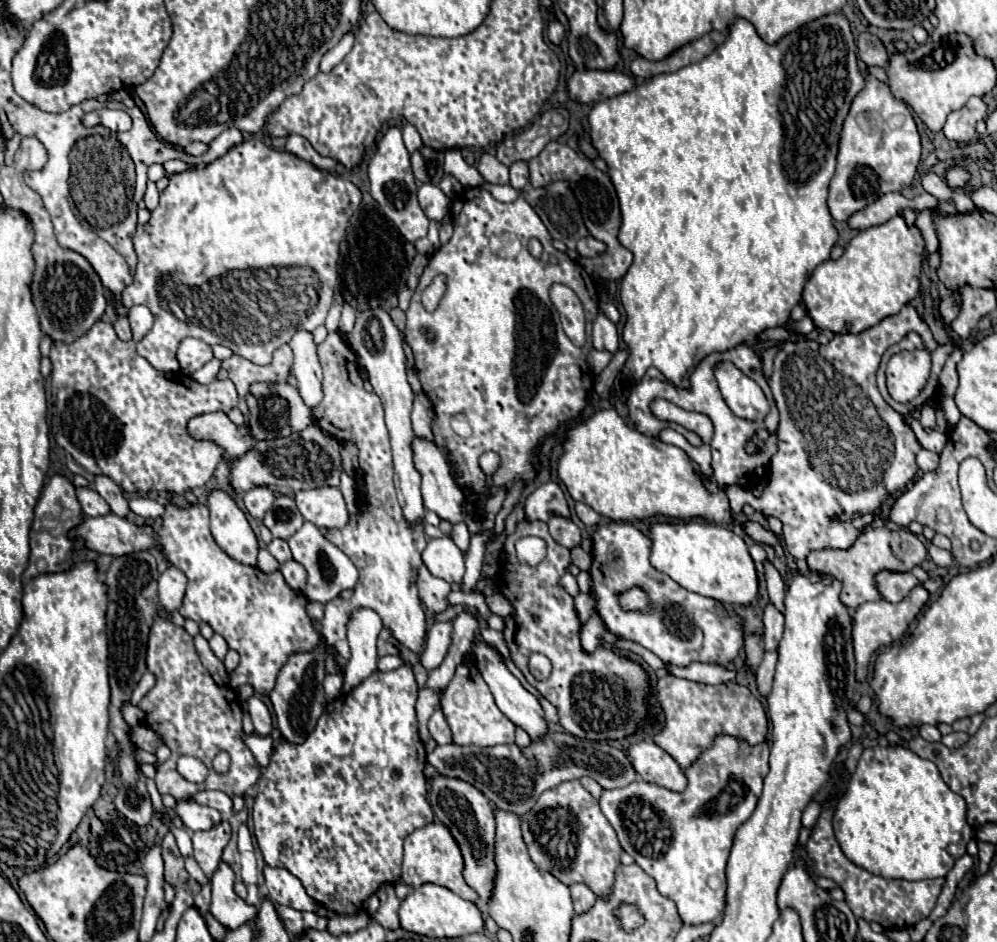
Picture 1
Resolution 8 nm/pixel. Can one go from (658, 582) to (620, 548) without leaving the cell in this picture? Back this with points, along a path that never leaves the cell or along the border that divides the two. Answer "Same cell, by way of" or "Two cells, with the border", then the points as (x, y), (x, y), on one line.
Same cell, by way of (645, 579)

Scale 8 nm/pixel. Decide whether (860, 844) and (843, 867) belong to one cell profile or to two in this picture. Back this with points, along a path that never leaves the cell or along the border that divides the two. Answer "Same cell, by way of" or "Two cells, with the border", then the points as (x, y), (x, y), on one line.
Two cells, with the border (834, 834), (844, 855), (858, 865), (858, 867), (862, 867), (862, 869), (866, 869), (866, 871), (870, 871), (873, 874)

